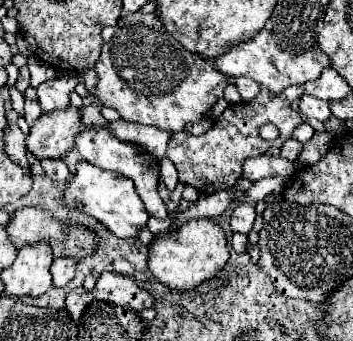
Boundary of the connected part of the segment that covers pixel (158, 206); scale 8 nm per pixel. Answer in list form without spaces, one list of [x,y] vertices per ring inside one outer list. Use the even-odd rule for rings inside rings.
[[[84,130],[76,138],[76,148],[78,148],[78,154],[82,156],[82,160],[86,160],[98,168],[112,170],[112,172],[118,172],[118,174],[130,178],[136,184],[136,190],[138,190],[142,202],[146,204],[146,210],[154,218],[164,220],[168,216],[166,204],[162,202],[162,198],[158,196],[158,190],[156,190],[156,186],[158,186],[158,160],[154,156],[150,156],[142,146],[132,144],[132,142],[124,142],[108,130]]]

